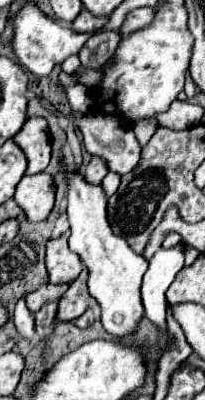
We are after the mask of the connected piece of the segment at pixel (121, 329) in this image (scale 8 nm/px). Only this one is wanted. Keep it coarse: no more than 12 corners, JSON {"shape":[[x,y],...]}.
{"shape":[[68,172],[70,250],[100,322],[134,334],[148,262],[112,234],[102,186]]}

